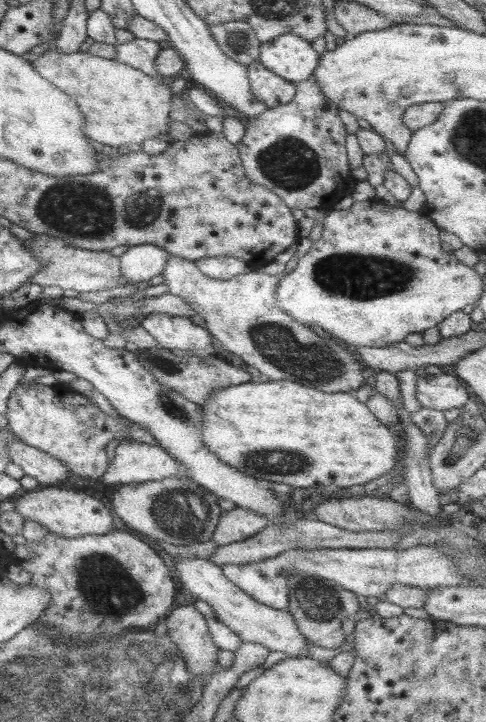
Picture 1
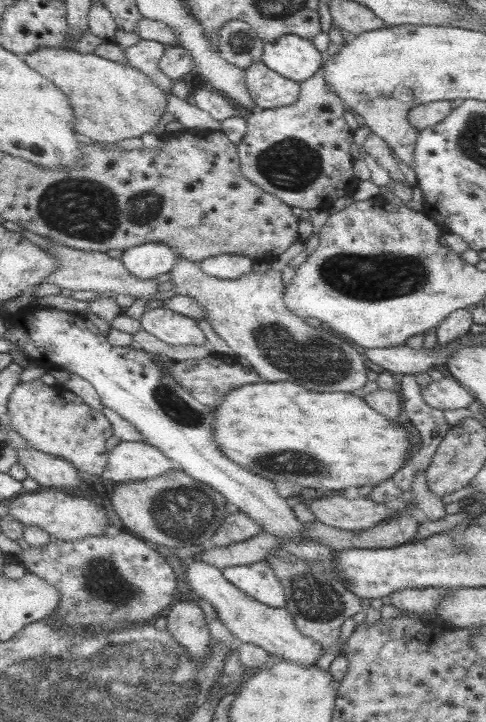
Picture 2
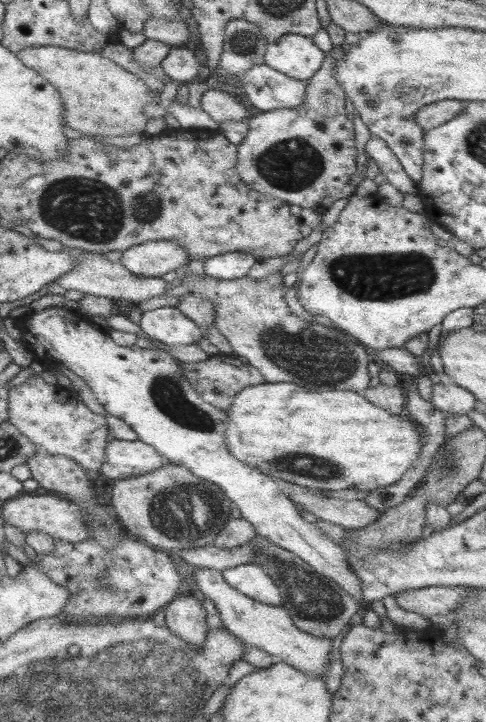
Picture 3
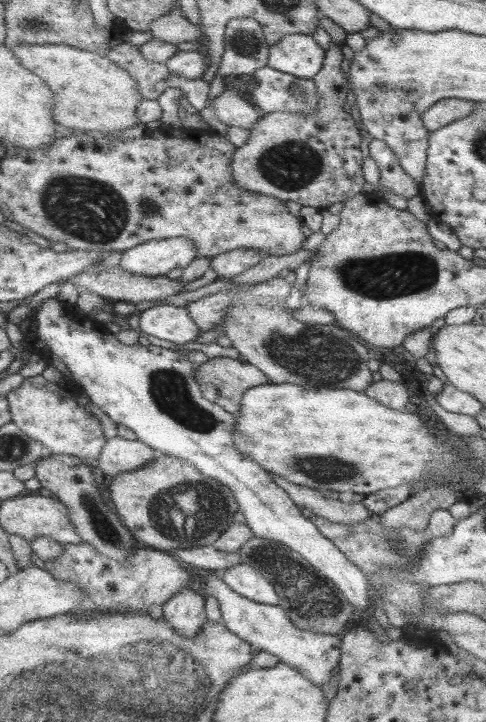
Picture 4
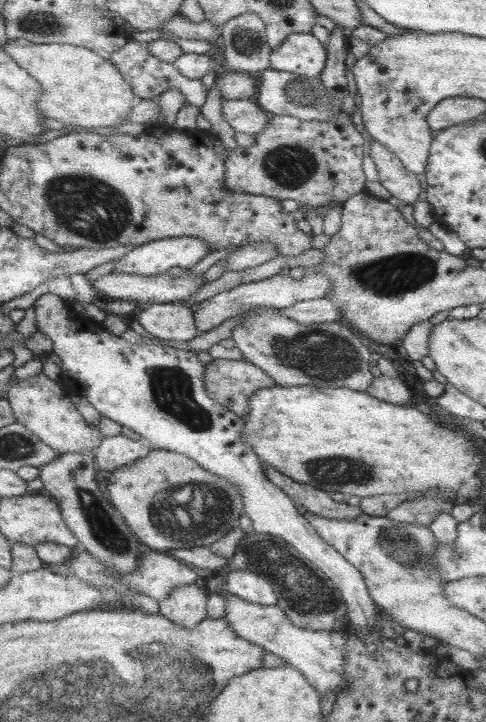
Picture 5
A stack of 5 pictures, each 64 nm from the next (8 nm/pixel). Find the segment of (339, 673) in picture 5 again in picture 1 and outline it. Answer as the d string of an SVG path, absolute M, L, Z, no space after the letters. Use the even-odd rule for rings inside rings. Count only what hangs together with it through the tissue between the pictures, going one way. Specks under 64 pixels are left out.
M176 557L178 579L192 596L207 602L216 618L233 630L244 643L264 645L271 652L284 652L290 658L308 658L309 641L301 634L294 617L286 610L276 610L248 596L239 586L224 576L221 566L204 558Z

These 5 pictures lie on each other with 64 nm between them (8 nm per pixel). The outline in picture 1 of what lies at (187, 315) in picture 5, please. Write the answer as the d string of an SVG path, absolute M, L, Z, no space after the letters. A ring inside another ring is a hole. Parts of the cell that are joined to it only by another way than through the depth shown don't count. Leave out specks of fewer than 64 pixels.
M152 313L141 318L140 324L165 349L179 348L180 350L202 350L206 353L216 353L209 332L192 323L189 317Z

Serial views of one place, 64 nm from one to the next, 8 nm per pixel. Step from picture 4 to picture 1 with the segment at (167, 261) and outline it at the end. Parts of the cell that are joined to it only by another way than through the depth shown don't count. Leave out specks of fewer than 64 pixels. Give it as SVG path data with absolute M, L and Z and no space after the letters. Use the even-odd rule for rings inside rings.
M156 245L128 247L119 256L120 266L128 284L146 283L165 269L169 252Z

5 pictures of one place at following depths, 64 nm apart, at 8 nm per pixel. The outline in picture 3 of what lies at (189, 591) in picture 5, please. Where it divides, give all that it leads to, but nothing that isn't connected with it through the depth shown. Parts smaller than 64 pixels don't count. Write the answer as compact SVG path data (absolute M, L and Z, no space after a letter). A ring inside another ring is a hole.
M177 595L164 607L165 625L185 643L195 647L202 646L210 628L206 622L204 607L196 595Z

